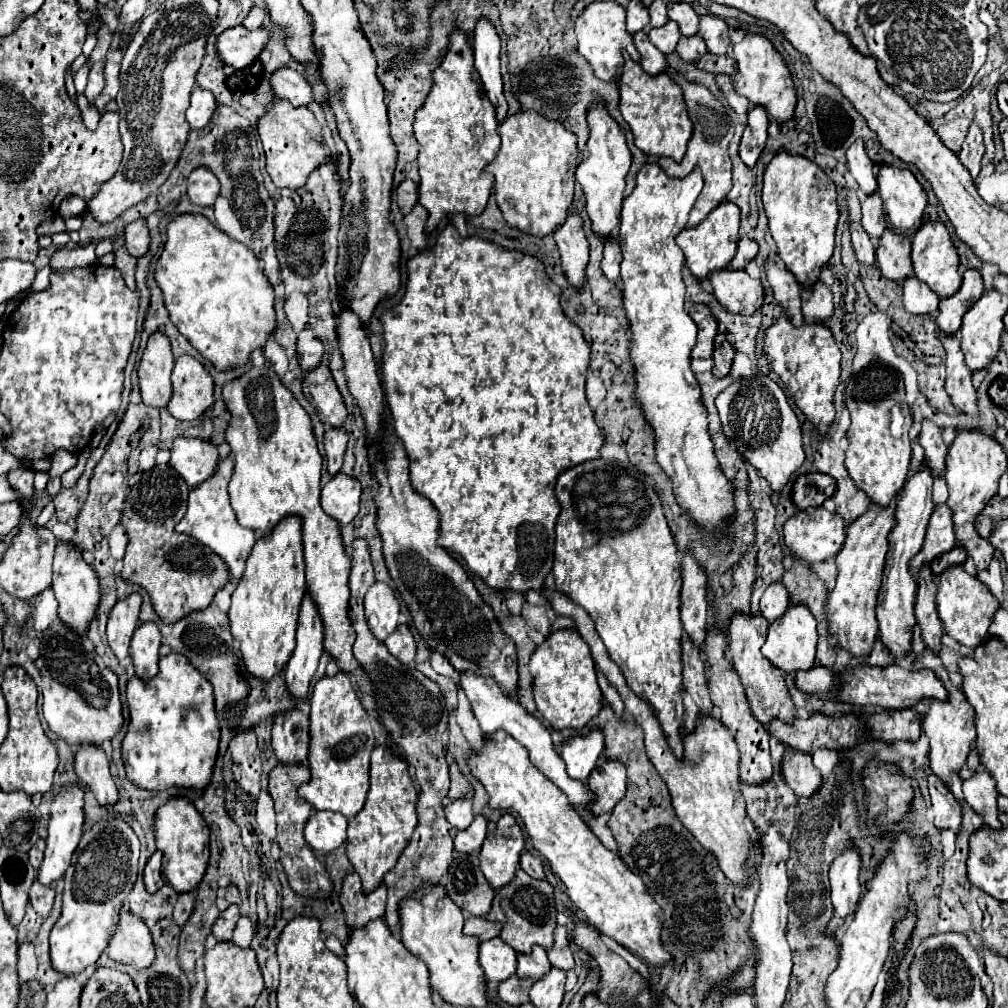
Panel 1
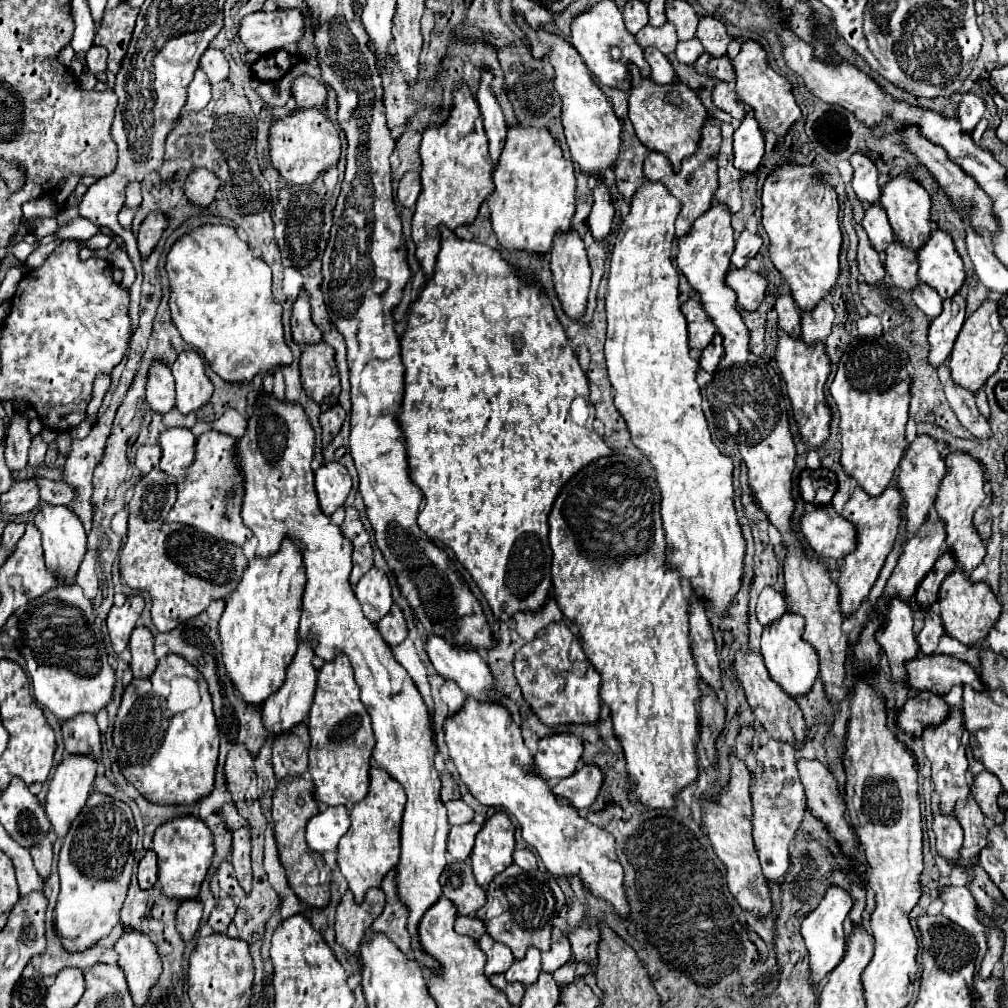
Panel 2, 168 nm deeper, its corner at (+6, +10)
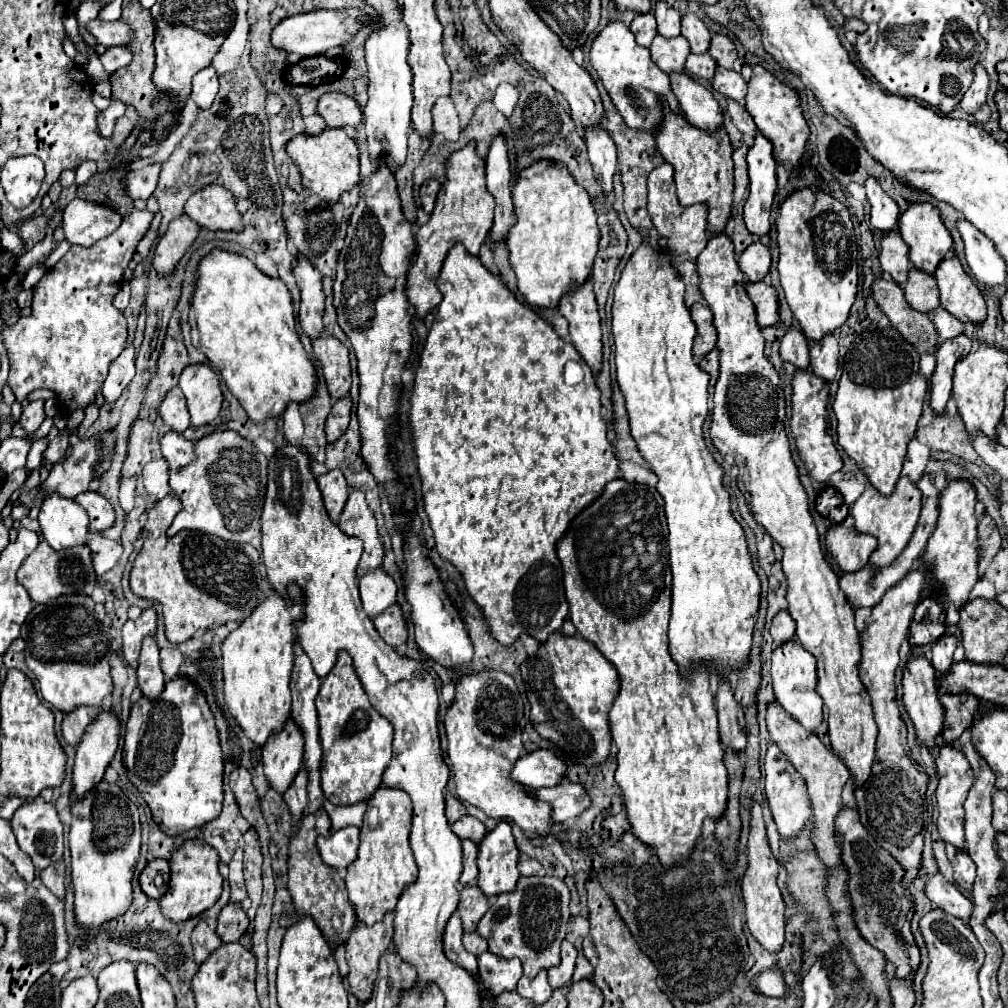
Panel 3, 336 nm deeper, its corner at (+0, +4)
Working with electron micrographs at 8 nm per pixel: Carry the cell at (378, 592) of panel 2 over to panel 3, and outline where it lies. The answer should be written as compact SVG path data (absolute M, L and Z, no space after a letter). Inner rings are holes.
M384 570L368 572L358 582L360 598L364 604L364 612L374 618L376 614L382 614L388 606L396 602L396 584L390 574Z

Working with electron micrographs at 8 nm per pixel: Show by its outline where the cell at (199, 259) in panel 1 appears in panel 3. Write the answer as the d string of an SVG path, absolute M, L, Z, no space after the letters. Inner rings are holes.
M220 248L202 256L196 268L188 322L194 346L220 370L226 388L238 398L254 422L268 416L280 416L290 402L304 402L312 396L316 382L314 364L298 340L290 292L280 278L268 278L268 274L260 272L246 256Z

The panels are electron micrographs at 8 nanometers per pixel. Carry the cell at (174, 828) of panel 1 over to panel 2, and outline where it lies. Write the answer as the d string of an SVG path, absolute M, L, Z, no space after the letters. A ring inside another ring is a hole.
M192 816L176 818L162 824L154 834L152 850L158 854L158 884L164 896L172 900L194 900L200 894L200 886L212 864L214 846L206 824Z

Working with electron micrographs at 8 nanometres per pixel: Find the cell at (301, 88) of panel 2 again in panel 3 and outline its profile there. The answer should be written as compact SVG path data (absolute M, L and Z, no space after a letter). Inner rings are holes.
M326 92L318 100L318 114L328 126L358 126L362 120L358 104L340 92Z

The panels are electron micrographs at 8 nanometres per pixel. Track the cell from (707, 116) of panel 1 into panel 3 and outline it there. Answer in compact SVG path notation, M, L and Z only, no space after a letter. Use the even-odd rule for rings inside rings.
M662 164L658 168L654 168L648 176L648 212L650 218L656 226L656 230L668 240L668 244L672 246L674 252L686 252L692 258L696 258L708 240L708 206L704 204L696 204L696 206L678 206L678 198L676 198L676 190L674 190L674 170L670 164Z

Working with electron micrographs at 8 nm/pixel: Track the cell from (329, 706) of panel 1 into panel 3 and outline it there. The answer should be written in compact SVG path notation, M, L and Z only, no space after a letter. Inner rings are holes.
M348 652L338 654L338 662L332 668L332 672L322 680L320 692L316 696L316 708L318 708L318 726L320 726L320 744L322 744L322 792L326 800L330 800L334 806L348 806L360 800L352 798L362 798L370 800L372 794L380 788L382 784L382 774L392 758L392 726L386 718L382 718L372 704L368 702L368 696L360 684L360 678L354 672L352 658Z

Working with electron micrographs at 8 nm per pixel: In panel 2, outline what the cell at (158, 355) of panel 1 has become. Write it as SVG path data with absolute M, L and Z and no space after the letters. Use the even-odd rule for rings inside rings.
M154 362L150 368L150 380L146 388L146 402L150 410L158 414L166 414L176 406L176 392L174 392L174 376L166 364Z

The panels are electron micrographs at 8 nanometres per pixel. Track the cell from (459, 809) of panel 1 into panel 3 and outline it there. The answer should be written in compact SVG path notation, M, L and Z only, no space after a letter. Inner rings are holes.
M466 814L464 818L458 818L458 822L452 824L452 830L454 830L454 834L456 834L460 840L470 838L470 840L476 842L476 844L480 844L480 840L484 838L484 832L486 832L484 824L482 824L478 818L468 816L468 814Z

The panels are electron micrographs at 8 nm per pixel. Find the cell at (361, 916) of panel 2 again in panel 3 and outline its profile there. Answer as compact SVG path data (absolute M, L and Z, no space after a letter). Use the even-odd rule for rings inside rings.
M394 912L384 914L384 920L366 926L356 922L348 940L346 940L346 962L350 966L348 982L350 990L358 1000L368 1000L376 972L378 972L378 958L392 946L392 920Z

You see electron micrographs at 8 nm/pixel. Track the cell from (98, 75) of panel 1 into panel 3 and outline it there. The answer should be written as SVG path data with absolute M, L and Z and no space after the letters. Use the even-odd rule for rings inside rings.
M108 48L102 56L100 56L100 62L104 66L104 70L108 74L114 74L118 68L124 68L128 62L132 60L132 54L126 50L126 48Z

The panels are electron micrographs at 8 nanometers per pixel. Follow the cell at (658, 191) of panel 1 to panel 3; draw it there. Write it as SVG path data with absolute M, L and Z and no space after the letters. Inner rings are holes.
M644 242L626 260L614 288L612 334L616 346L616 380L626 400L630 434L642 458L658 476L656 490L664 498L668 520L668 548L672 570L672 618L670 654L686 674L692 662L710 664L722 674L728 666L738 668L746 662L752 644L752 616L758 612L760 580L752 568L748 542L742 526L730 510L730 494L722 482L724 468L714 460L704 442L704 422L708 418L708 374L700 370L692 356L696 326L684 304L684 282L672 266L672 250Z

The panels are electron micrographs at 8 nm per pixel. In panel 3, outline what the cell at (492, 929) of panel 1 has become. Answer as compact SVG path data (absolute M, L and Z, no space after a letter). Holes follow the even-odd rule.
M466 932L462 936L462 942L464 942L464 948L468 952L472 952L474 956L480 956L484 950L488 950L488 942L484 938L480 938L478 932Z

